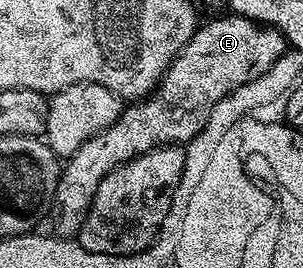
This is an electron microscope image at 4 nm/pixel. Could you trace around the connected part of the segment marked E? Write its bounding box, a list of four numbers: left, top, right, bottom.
[49,16,287,238]

